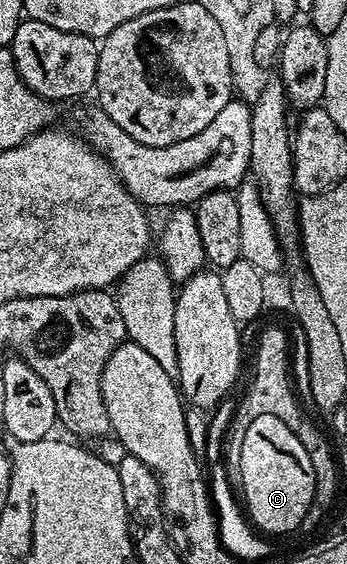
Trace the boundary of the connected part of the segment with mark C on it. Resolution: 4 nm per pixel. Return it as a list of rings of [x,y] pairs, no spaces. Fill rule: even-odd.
[[[256,417],[243,437],[242,453],[243,485],[240,494],[245,495],[243,507],[253,527],[269,537],[300,528],[312,505],[316,485],[311,458],[298,432],[283,425],[278,417]]]

